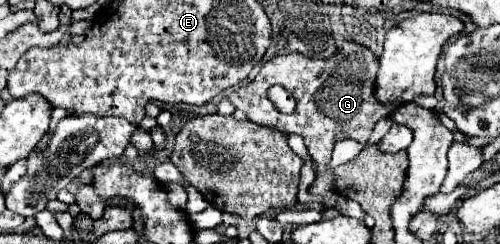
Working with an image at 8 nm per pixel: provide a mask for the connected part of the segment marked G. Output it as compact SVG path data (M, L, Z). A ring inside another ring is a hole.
M346 42L336 52L336 56L328 60L312 60L300 52L276 56L262 66L262 70L256 74L252 82L228 94L228 100L238 110L242 110L248 116L248 120L256 124L268 124L286 134L302 136L318 168L316 180L312 182L312 186L308 186L308 194L330 196L330 194L336 194L334 190L336 176L332 174L330 158L332 158L332 146L338 134L344 132L348 138L360 144L366 144L376 122L382 118L388 118L396 110L396 104L382 104L374 100L376 74L378 74L378 56L374 56L370 48L358 42ZM276 84L286 88L296 100L296 108L292 114L280 112L270 102L268 90Z

